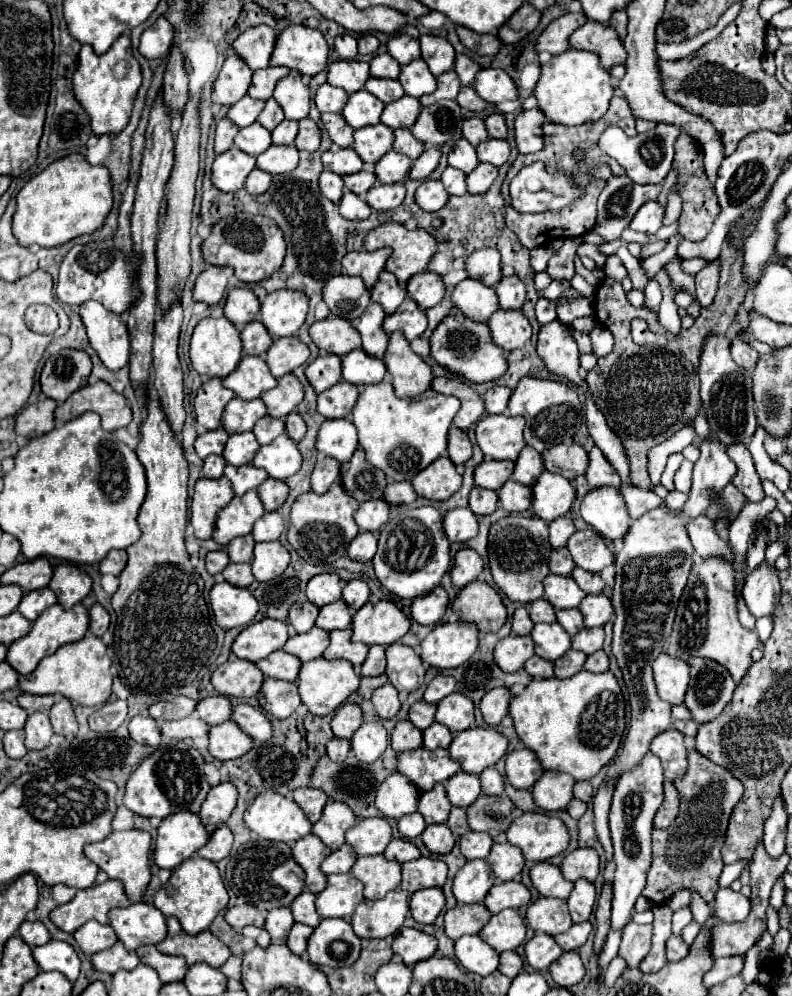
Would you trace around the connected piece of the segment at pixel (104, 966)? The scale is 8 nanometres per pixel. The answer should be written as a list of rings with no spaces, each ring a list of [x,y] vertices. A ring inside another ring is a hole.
[[[120,941],[114,943],[110,949],[92,955],[90,961],[92,961],[92,965],[94,965],[98,971],[110,973],[110,975],[114,975],[114,973],[120,971],[120,969],[128,969],[128,971],[130,971],[130,969],[138,967],[138,963],[140,963],[138,955],[136,955],[134,951],[128,951]]]

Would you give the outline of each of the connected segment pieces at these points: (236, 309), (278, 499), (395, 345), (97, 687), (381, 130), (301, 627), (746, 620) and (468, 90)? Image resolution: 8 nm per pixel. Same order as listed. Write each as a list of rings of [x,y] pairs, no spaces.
[[[232,289],[228,293],[226,305],[224,305],[224,315],[236,325],[236,327],[244,327],[250,321],[254,321],[260,313],[260,301],[254,295],[252,289]]]
[[[268,477],[258,487],[258,495],[260,495],[266,511],[276,511],[286,501],[286,497],[288,497],[288,485],[284,481]]]
[[[402,333],[390,335],[384,363],[392,377],[396,397],[410,399],[430,389],[430,381],[434,375],[430,367],[410,349],[410,343],[404,339]]]
[[[88,633],[82,641],[62,645],[54,655],[42,659],[38,669],[34,669],[34,673],[20,677],[20,689],[32,695],[60,693],[78,705],[94,707],[106,703],[110,697],[112,675],[108,675],[108,669],[110,659],[106,657],[106,645],[98,637],[92,637]]]
[[[382,123],[354,131],[352,149],[360,155],[364,163],[376,165],[388,151],[392,151],[392,145],[394,145],[394,133]]]
[[[304,601],[304,603],[292,605],[288,613],[288,623],[294,625],[296,633],[308,633],[314,627],[316,617],[318,617],[318,607],[310,601]]]
[[[741,596],[738,598],[736,608],[741,624],[749,630],[754,630],[756,619],[750,614],[745,601]]]
[[[462,87],[460,93],[458,93],[458,97],[456,97],[456,101],[458,101],[464,109],[468,109],[468,111],[484,111],[486,105],[488,105],[488,103],[474,91],[474,87]]]

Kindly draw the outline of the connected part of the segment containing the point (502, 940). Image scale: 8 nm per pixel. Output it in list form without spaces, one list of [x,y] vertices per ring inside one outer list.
[[[504,909],[500,915],[492,915],[488,925],[478,933],[498,953],[516,949],[526,937],[526,925],[518,911]]]

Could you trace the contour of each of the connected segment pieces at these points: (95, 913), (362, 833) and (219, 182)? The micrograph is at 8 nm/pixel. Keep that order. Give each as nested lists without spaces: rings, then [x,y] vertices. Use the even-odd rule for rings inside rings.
[[[108,879],[102,885],[94,885],[76,893],[72,901],[56,907],[50,913],[50,919],[68,933],[80,929],[86,921],[96,919],[100,923],[108,923],[108,911],[114,907],[128,907],[130,901],[124,893],[124,885],[120,881]]]
[[[384,817],[362,819],[352,829],[348,829],[348,833],[346,833],[346,843],[352,845],[358,855],[380,855],[380,853],[384,853],[390,839],[392,839],[392,829],[390,829],[390,825],[388,825],[388,821]]]
[[[232,147],[216,157],[212,167],[212,183],[224,193],[238,191],[244,187],[246,177],[254,167],[256,167],[256,159],[252,155],[244,153],[238,147]]]

